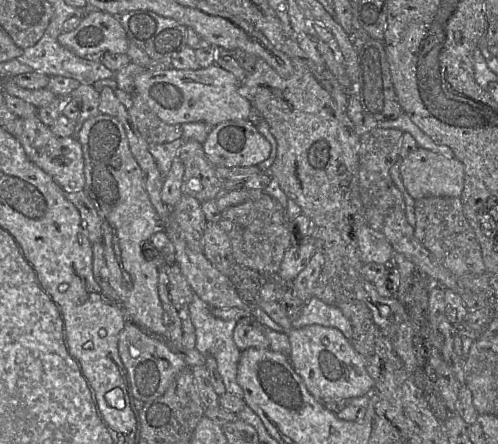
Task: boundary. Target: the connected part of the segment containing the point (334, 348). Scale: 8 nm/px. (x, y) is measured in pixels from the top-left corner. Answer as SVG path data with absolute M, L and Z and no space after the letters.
M260 300L257 305L287 333L290 343L288 359L316 400L328 402L354 398L374 391L374 381L366 370L363 357L340 330L317 324L292 328L292 321L277 301Z

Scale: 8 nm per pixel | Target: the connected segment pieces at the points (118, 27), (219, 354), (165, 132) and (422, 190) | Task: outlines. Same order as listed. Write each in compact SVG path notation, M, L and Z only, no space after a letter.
M90 9L75 29L62 32L58 42L80 57L98 60L105 54L125 54L129 46L119 18L96 9Z
M194 294L194 297L189 304L189 316L195 330L195 349L203 356L212 356L215 358L217 370L226 391L238 396L243 396L243 390L236 380L238 362L241 355L241 351L233 341L233 331L237 320L224 320L217 318L213 315L212 309L213 308Z
M137 92L132 93L133 105L127 110L131 123L149 144L170 143L182 138L181 125L161 121Z
M421 148L403 159L400 176L414 200L424 197L460 198L464 186L464 166L460 161Z

